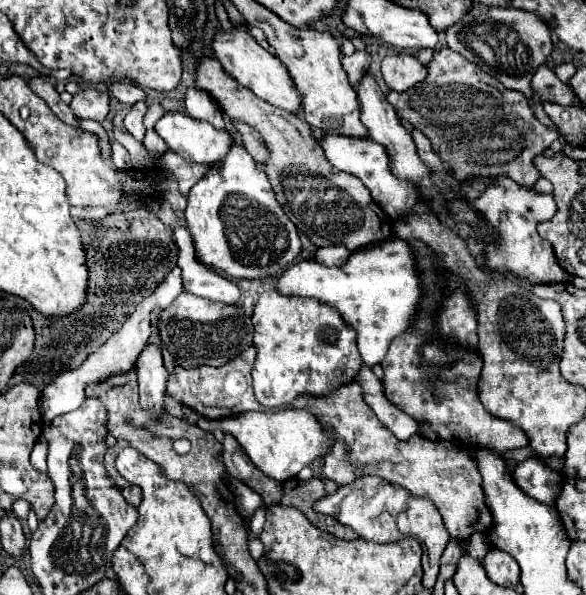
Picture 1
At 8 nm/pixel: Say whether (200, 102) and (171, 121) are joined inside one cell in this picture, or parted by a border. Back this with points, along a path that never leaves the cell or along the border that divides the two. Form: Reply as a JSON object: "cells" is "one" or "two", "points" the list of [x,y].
{"cells":"two","points":[[184,112],[186,114],[189,114],[192,118],[195,118],[196,120],[203,120],[209,122],[212,126],[215,126],[219,131],[225,131]]}

